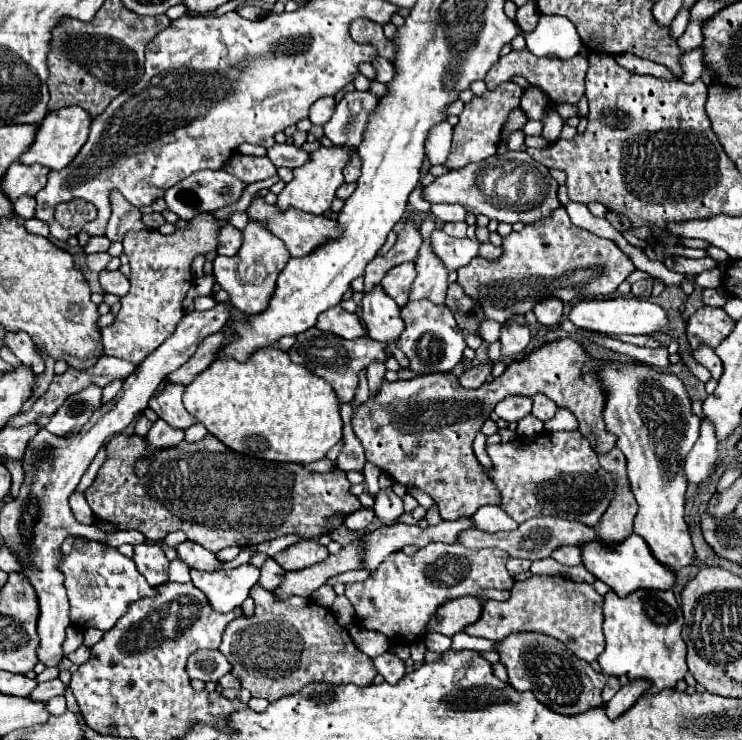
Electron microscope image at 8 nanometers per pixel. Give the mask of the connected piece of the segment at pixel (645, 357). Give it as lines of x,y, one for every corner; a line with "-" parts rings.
627,343
625,355
631,355
637,361
649,363
649,365
653,365
657,369
667,369
669,367
669,353
667,353
665,347
661,347
661,349
645,349
645,347
637,347
637,345

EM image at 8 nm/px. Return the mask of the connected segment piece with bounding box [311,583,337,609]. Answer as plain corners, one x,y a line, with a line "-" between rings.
325,583
325,585
321,585
319,589
315,589
315,593
313,593
311,597
313,597
313,601
315,601
317,605
323,605
323,607
327,607
327,609
329,609
329,607
333,605
333,601
335,601
335,597
337,597
337,595
335,595
333,587

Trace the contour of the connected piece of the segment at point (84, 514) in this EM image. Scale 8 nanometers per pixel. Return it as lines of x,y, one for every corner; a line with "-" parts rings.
73,493
71,499
69,499
69,503
71,503
73,515
75,515
75,519
79,523
85,523
85,525
95,523
95,515
91,513
91,509
89,509
89,505
87,505
87,501
85,501
85,497
81,493

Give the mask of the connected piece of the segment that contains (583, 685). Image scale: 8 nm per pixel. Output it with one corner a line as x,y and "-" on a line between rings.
513,633
495,645
499,661
505,665
509,685
515,691
531,691
539,703
561,715
579,715
593,707
603,707
601,691
607,677
575,657
561,641
543,633

